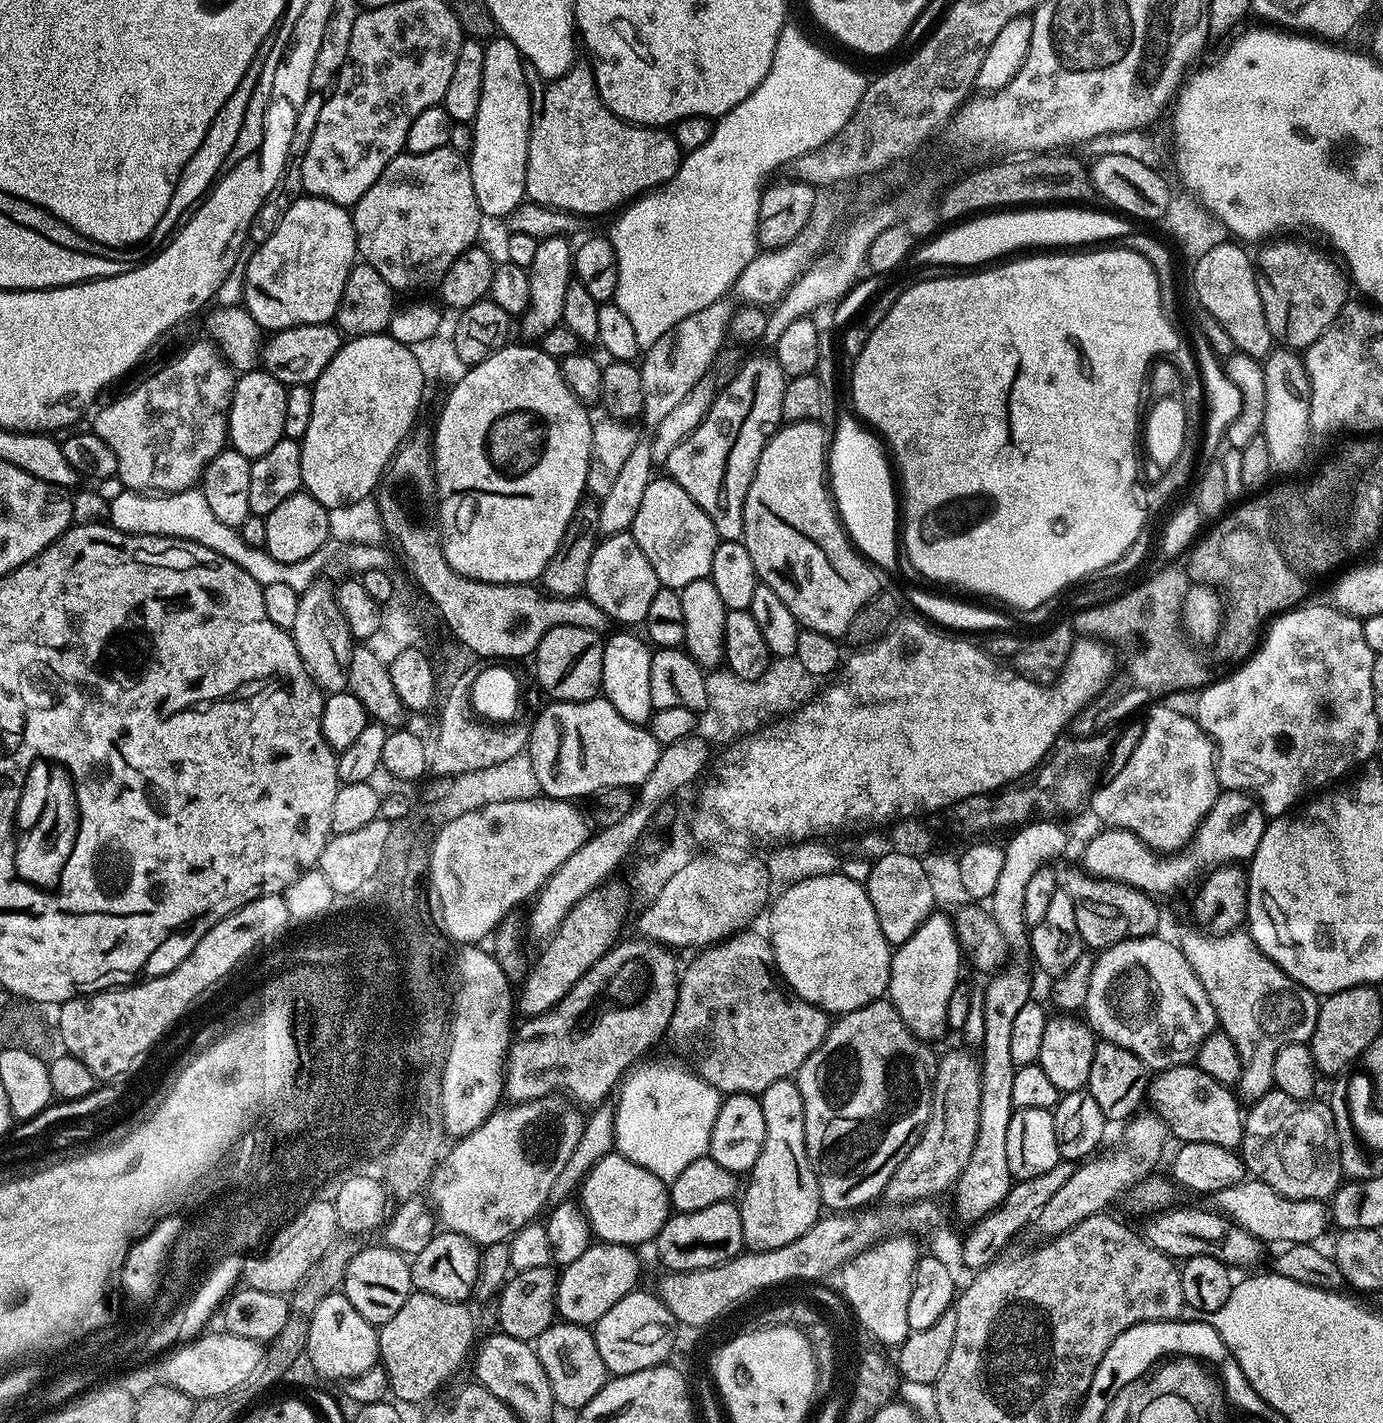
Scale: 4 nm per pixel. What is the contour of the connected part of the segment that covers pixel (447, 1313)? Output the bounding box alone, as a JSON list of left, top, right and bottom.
[379,1291,476,1405]

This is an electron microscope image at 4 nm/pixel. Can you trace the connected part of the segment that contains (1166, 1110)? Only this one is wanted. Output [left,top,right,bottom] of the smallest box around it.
[1147,1064,1245,1150]

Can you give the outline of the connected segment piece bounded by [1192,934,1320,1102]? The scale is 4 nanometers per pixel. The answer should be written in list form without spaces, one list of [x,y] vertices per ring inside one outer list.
[[[1229,934],[1219,937],[1220,960],[1192,960],[1192,968],[1198,974],[1206,994],[1216,1011],[1219,1027],[1234,1042],[1244,1067],[1240,1075],[1239,1091],[1249,1096],[1249,1101],[1261,1100],[1267,1092],[1273,1091],[1272,1075],[1274,1074],[1274,1058],[1278,1050],[1287,1044],[1308,1044],[1314,1034],[1314,1026],[1318,1022],[1320,1000],[1315,992],[1306,990],[1294,978],[1290,978],[1269,957],[1262,954],[1251,936],[1247,934]]]

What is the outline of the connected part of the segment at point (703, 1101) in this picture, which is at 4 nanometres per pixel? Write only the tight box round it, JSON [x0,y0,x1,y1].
[614,1060,722,1182]

